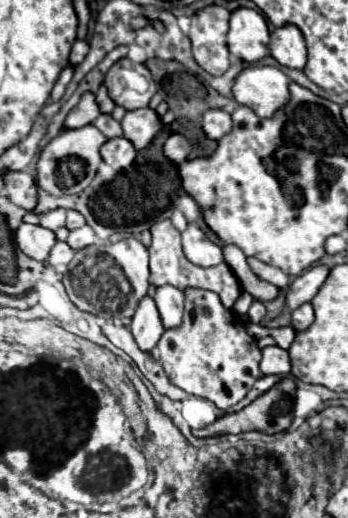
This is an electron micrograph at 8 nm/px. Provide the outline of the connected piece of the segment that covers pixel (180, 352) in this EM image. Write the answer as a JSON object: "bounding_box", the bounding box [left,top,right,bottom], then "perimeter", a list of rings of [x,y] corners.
{"bounding_box":[158,288,262,410],"perimeter":[[[188,288],[184,296],[184,322],[178,328],[166,330],[158,342],[162,368],[174,386],[214,402],[220,410],[228,410],[238,404],[262,376],[260,348],[256,338],[246,332],[244,320],[226,308],[216,292]]]}

